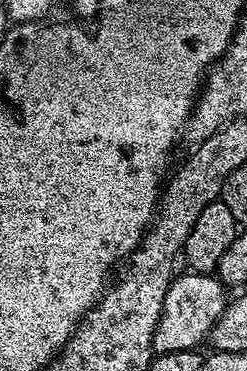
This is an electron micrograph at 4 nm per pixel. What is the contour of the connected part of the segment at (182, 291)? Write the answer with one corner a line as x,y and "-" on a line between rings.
184,271
184,274
173,276
172,286
166,291
162,315
154,331
152,352
169,353
196,349
209,340
214,323
224,313
226,304
225,286
215,276
206,273

